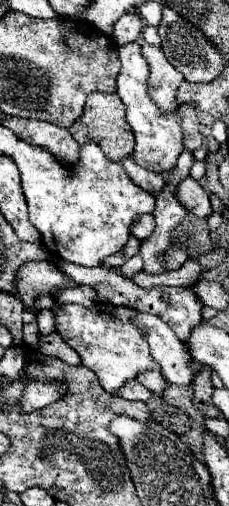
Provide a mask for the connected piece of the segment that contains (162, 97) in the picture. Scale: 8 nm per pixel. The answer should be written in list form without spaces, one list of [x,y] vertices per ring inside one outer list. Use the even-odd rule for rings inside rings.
[[[143,44],[141,54],[145,56],[145,60],[151,66],[151,76],[149,76],[151,98],[163,112],[175,110],[179,106],[175,100],[175,92],[177,92],[179,84],[183,82],[183,74],[169,64],[169,60],[165,58],[165,54],[159,46]]]

